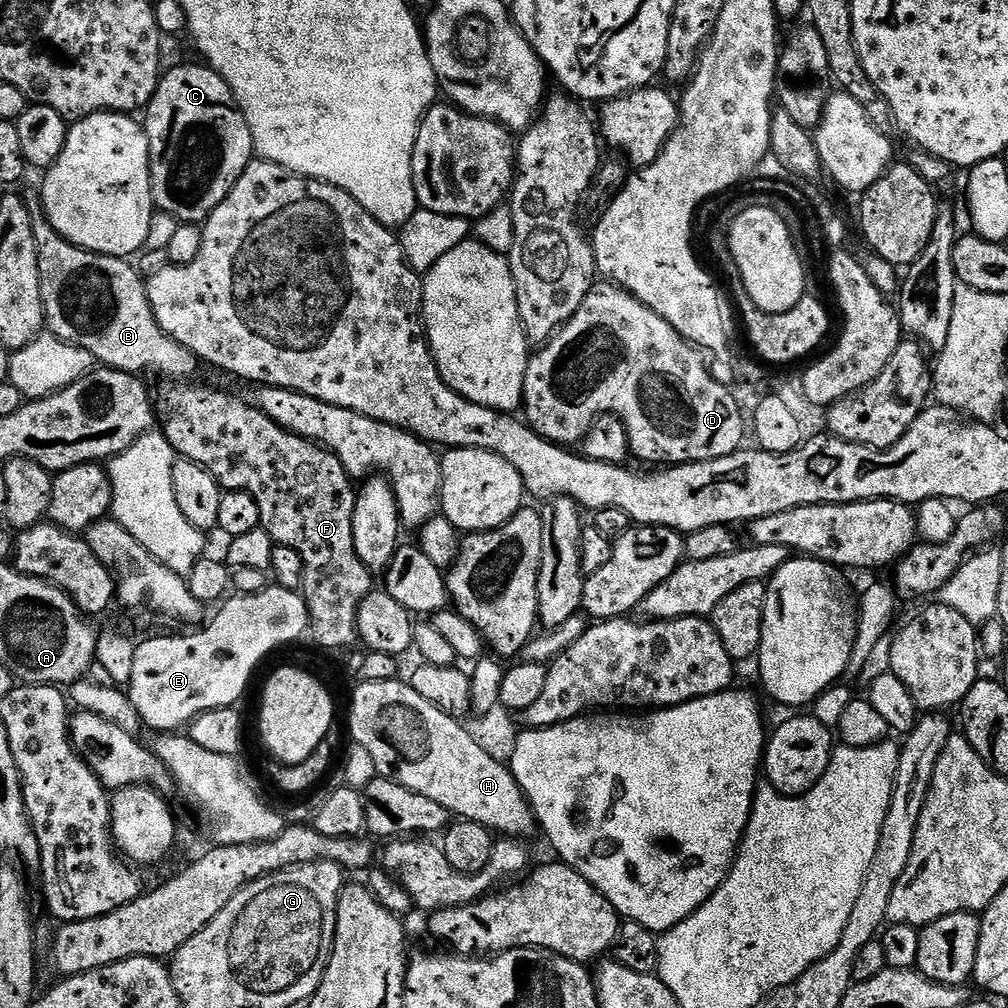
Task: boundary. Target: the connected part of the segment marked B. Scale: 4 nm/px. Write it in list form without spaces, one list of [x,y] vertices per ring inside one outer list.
[[[47,222],[37,223],[36,244],[40,248],[40,279],[44,289],[44,311],[49,321],[58,320],[55,334],[59,339],[88,351],[97,363],[132,375],[144,371],[156,372],[178,382],[193,379],[200,361],[192,351],[166,335],[149,302],[145,277],[140,276],[127,259],[118,256],[98,256],[77,244],[71,244]]]

